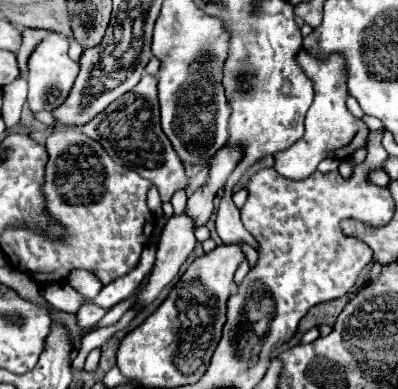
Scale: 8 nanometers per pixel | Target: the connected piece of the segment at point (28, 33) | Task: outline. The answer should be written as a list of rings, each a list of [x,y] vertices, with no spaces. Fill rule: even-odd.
[[[30,27],[22,29],[22,45],[18,49],[18,65],[20,65],[20,75],[22,77],[26,77],[26,65],[24,63],[28,61],[32,49],[36,47],[36,43],[44,37],[46,37],[44,29],[30,29]]]

